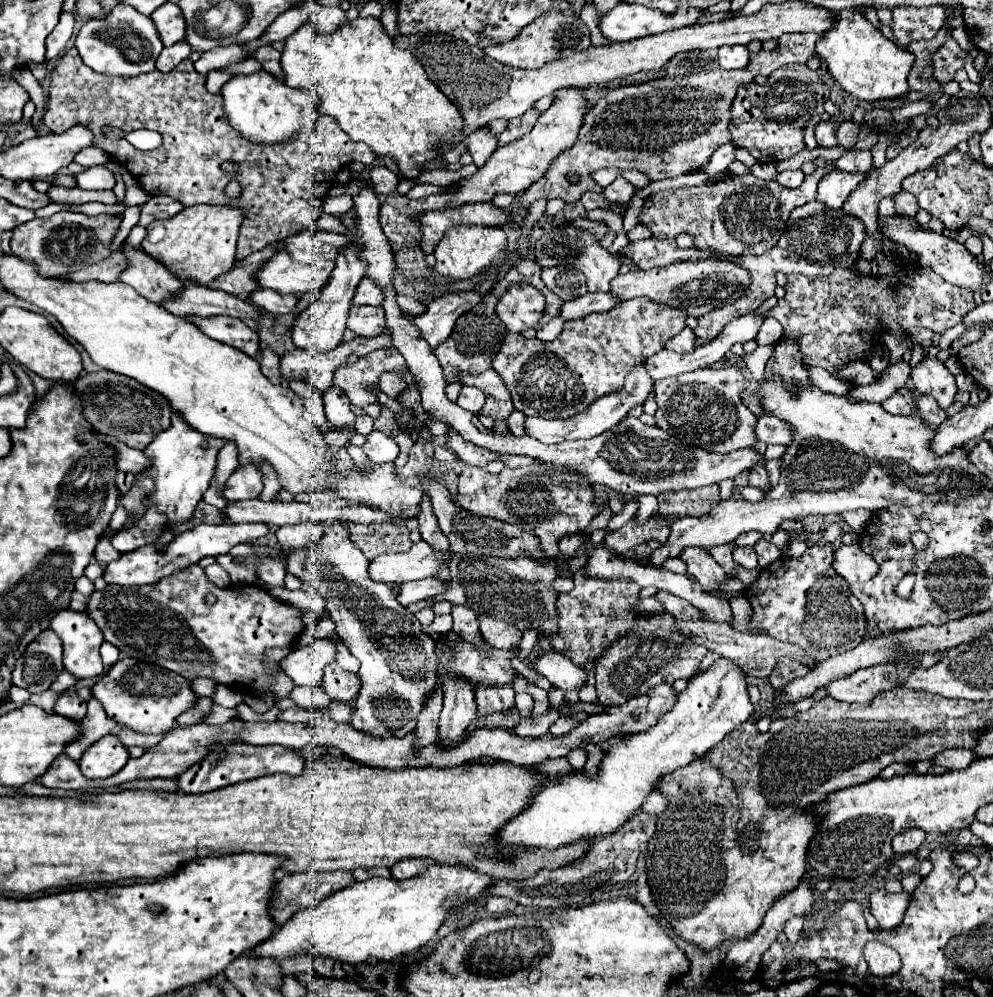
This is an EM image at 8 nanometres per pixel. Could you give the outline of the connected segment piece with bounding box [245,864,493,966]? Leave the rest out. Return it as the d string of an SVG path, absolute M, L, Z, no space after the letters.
M431 864L421 876L409 880L371 878L355 882L325 898L315 908L297 912L289 924L283 924L269 940L245 954L273 956L277 960L295 954L325 954L351 966L367 958L389 962L425 946L449 916L449 910L481 898L489 886L493 884L481 882L481 874L477 872L467 868L445 868L441 864Z

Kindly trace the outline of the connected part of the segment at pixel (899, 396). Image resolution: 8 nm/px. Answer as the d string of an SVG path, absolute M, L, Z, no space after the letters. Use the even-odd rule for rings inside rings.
M903 386L899 388L891 398L887 398L883 402L883 408L889 412L889 414L913 414L915 410L915 396L913 396L913 390Z

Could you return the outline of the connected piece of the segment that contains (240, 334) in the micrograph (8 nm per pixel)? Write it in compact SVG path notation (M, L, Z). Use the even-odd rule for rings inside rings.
M217 316L217 318L191 318L209 338L219 340L223 344L229 344L247 356L255 358L259 354L259 336L255 330L251 330L245 322Z

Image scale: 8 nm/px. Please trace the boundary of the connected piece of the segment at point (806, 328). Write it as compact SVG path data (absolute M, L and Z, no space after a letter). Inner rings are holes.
M899 264L897 270L891 272L889 276L873 276L873 278L861 276L855 268L839 268L829 276L813 276L813 278L803 274L789 274L785 290L787 294L779 298L777 306L771 308L765 316L779 320L785 328L787 338L799 338L799 346L807 366L823 366L831 374L839 372L839 368L849 360L867 358L867 354L883 334L903 336L913 326L925 326L935 334L943 334L951 326L959 324L965 312L975 308L972 290L957 288L939 278L929 268L917 264ZM857 330L865 330L869 336L861 338Z

